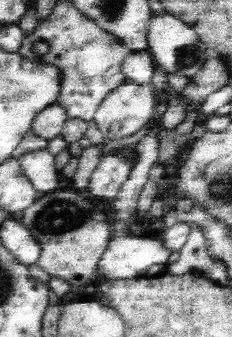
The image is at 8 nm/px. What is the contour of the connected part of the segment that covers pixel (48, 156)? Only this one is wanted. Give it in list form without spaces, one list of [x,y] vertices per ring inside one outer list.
[[[47,149],[30,151],[19,157],[24,177],[30,180],[38,195],[46,195],[58,189],[60,171],[56,168],[55,157]]]

